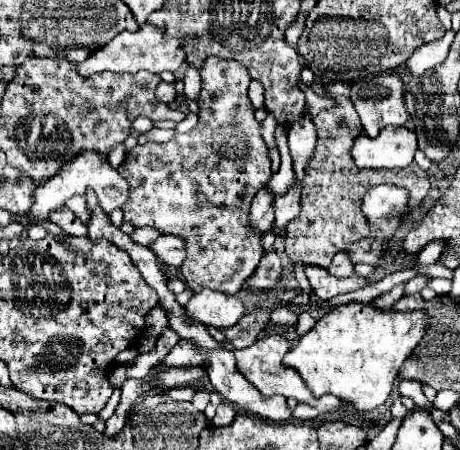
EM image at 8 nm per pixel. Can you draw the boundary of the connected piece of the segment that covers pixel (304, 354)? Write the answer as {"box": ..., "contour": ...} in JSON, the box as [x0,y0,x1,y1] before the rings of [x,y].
{"box":[283,303,431,413],"contour":[[[345,303],[329,313],[325,313],[309,333],[305,333],[285,355],[283,363],[297,369],[303,377],[305,385],[315,397],[321,397],[325,393],[331,393],[339,399],[343,399],[347,405],[353,407],[359,413],[373,411],[381,407],[393,389],[393,381],[399,375],[401,365],[411,357],[417,343],[423,339],[423,335],[429,329],[431,317],[425,311],[411,311],[411,313],[399,313],[393,309],[377,309],[375,305],[363,305],[363,303]]]}

